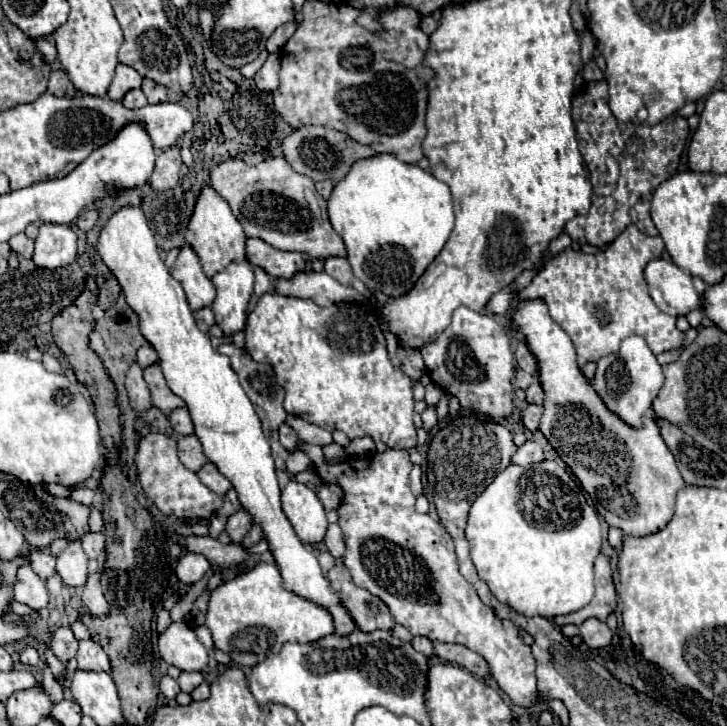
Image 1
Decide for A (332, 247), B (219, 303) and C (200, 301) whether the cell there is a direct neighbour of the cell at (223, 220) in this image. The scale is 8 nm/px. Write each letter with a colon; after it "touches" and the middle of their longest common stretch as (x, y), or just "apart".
A: touches (231, 210)
B: touches (227, 265)
C: touches (199, 260)

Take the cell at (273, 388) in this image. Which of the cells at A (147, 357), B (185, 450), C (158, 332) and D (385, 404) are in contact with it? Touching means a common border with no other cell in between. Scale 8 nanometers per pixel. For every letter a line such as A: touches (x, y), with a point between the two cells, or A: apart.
A: apart
B: apart
C: touches (251, 405)
D: touches (274, 374)

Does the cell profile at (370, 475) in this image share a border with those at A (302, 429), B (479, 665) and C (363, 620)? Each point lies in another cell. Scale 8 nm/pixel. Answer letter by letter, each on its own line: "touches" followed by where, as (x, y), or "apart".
A: touches (312, 443)
B: touches (469, 649)
C: touches (368, 591)

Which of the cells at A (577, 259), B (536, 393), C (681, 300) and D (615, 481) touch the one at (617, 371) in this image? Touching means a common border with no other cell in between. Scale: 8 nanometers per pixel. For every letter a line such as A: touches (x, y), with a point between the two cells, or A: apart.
A: touches (621, 344)
B: apart
C: apart
D: touches (614, 413)

